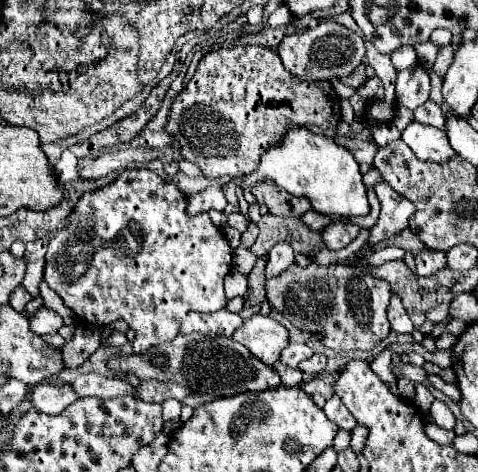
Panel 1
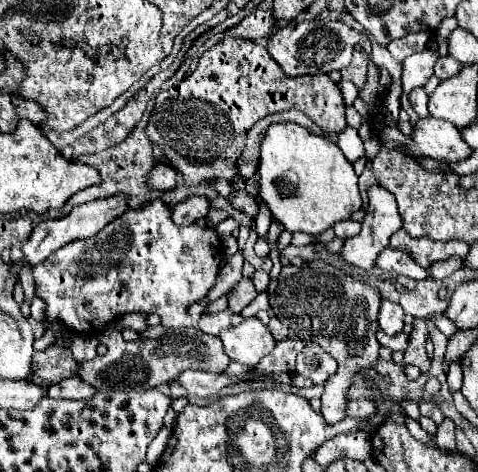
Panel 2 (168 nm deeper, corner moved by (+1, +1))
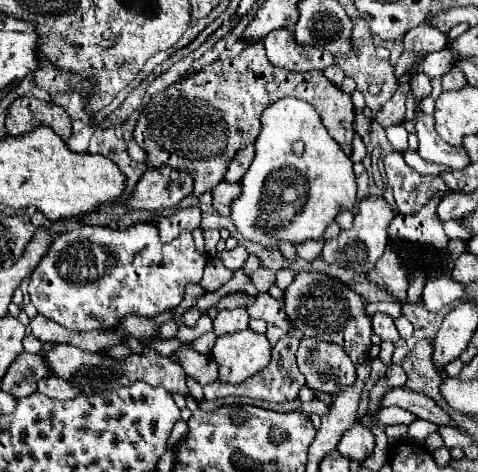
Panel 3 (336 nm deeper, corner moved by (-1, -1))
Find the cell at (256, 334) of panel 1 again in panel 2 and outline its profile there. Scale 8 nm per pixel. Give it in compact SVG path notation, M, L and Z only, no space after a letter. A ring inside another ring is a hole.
M257 317L245 319L235 327L223 329L219 339L223 341L229 359L247 367L257 365L267 353L273 351L275 345L273 335Z

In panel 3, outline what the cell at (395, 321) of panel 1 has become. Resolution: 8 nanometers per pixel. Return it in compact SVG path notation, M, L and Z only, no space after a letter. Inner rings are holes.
M375 313L371 321L373 321L373 333L377 333L383 341L393 341L395 343L395 341L401 339L393 317L389 317L387 313Z

